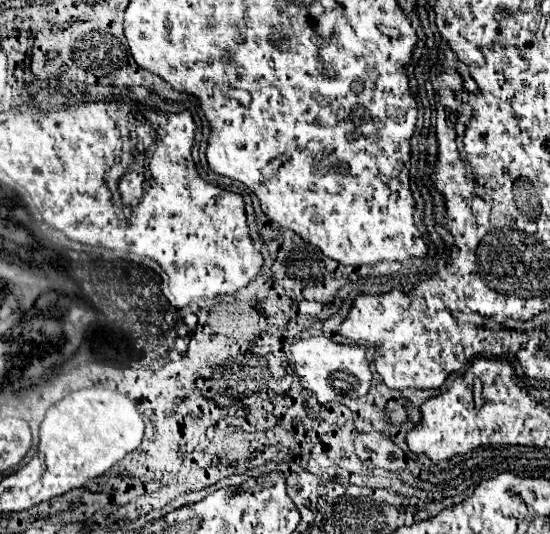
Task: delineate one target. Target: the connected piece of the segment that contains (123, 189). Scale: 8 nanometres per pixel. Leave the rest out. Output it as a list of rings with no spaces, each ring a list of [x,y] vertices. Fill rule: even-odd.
[[[138,171],[126,173],[118,185],[118,189],[122,193],[122,203],[130,203],[130,201],[138,199],[142,195],[142,185],[144,185],[144,175],[140,175]]]

